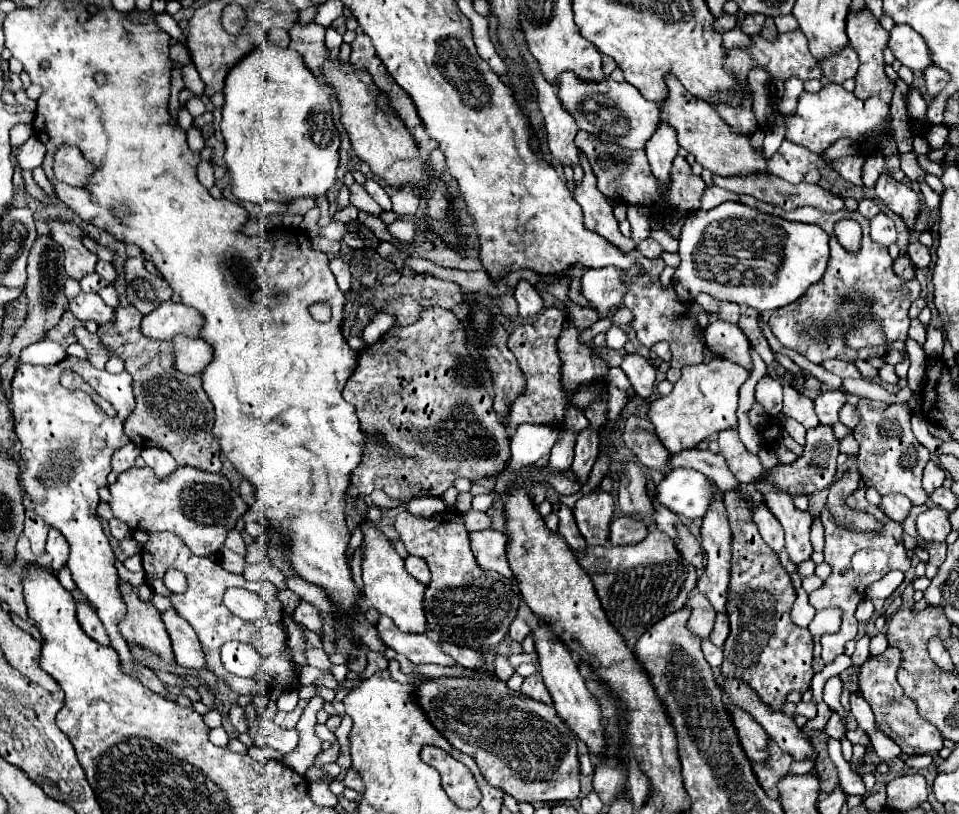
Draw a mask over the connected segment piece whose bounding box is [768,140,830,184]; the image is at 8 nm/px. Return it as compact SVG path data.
M784 140L778 152L768 160L768 174L774 174L790 184L800 184L810 170L820 170L830 166L808 148Z

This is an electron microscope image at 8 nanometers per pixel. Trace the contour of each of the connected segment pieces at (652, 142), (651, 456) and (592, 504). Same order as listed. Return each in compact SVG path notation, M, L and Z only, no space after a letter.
M660 122L658 130L646 144L646 156L650 162L650 170L662 190L670 188L670 168L676 152L678 152L676 132L668 124Z
M628 416L622 440L626 448L634 452L634 456L650 470L664 472L664 476L672 470L668 468L668 456L670 452L662 446L658 436L654 434L654 428L650 422L642 422L638 416Z
M594 490L574 506L574 518L580 534L588 544L606 544L610 522L614 516L614 500L608 492Z

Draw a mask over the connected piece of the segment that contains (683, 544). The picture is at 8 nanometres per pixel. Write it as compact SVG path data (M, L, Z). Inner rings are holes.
M676 522L676 532L678 532L678 552L684 556L684 560L692 562L696 568L702 566L702 548L698 540L692 536L688 524Z

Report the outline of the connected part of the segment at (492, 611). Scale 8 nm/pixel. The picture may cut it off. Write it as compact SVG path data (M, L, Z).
M404 510L396 518L396 532L408 554L424 558L430 568L432 578L424 592L426 634L436 642L450 642L472 650L496 646L516 618L520 604L518 586L516 580L508 582L498 572L478 568L470 550L470 532L464 526L464 514L440 512L422 518Z

